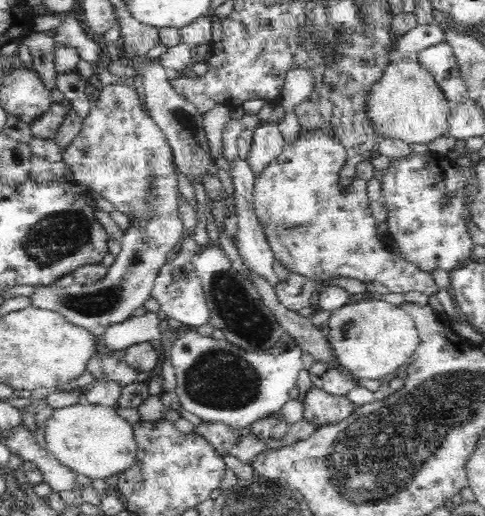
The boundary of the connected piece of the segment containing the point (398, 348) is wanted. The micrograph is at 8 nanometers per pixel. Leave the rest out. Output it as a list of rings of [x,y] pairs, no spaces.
[[[364,299],[347,303],[330,314],[326,325],[333,354],[340,365],[358,379],[383,381],[400,366],[410,363],[421,343],[415,322],[408,312],[384,300]]]

